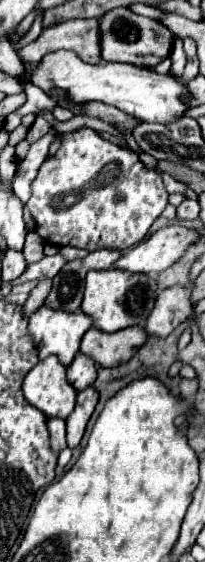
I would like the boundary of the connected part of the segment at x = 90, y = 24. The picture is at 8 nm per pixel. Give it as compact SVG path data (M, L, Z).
M70 20L42 30L38 40L24 46L18 54L36 66L46 54L56 50L72 50L88 64L100 64L100 28L98 20Z

